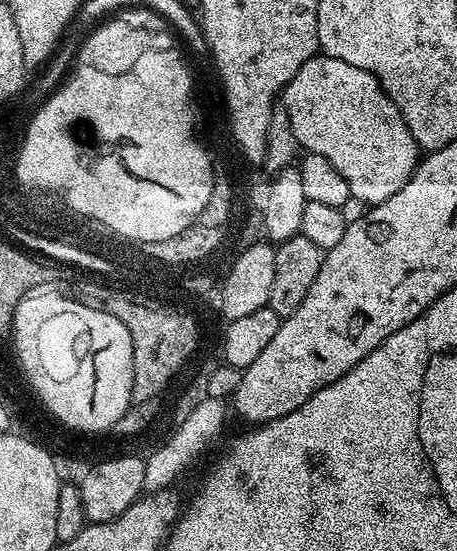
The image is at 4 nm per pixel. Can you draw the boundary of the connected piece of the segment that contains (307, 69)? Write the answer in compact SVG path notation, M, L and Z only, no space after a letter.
M316 54L309 62L305 62L283 89L281 107L289 114L289 122L300 149L329 158L341 178L349 182L352 197L360 199L367 206L385 202L385 198L393 198L393 194L397 194L397 190L409 182L415 165L421 159L419 144L405 126L395 103L385 94L379 79L371 72L349 66L349 62L341 62L341 58Z

